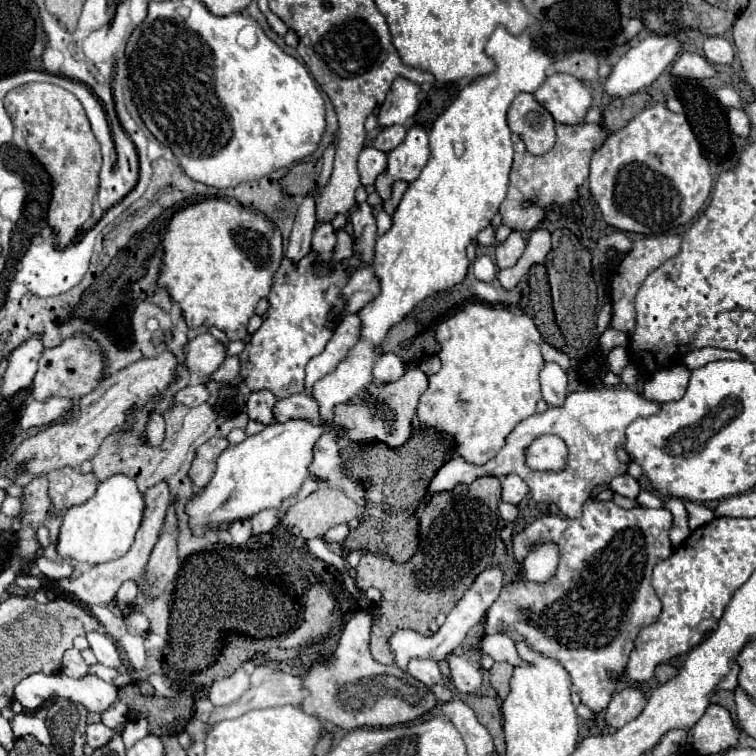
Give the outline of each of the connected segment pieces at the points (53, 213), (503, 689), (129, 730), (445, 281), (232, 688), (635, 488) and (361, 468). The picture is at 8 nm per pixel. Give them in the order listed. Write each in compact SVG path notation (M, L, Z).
M30 81L12 89L4 99L4 107L14 127L24 133L28 151L44 165L52 179L48 225L56 235L56 247L66 249L72 245L78 231L92 215L102 155L80 101L70 91L45 82Z
M494 663L490 669L490 681L492 687L498 691L498 695L504 699L504 695L508 695L508 681L512 677L512 665L510 663Z
M146 719L126 723L124 733L122 733L122 739L124 739L126 747L132 747L136 741L140 741L144 737L148 737L148 721Z
M538 25L530 27L520 37L514 37L504 27L498 27L486 45L486 53L496 61L496 71L478 77L472 85L464 87L456 97L456 101L434 121L430 131L430 159L422 169L420 177L414 183L410 183L408 189L404 191L400 205L392 215L392 227L376 239L374 247L376 257L372 269L380 277L382 291L372 303L360 309L362 337L346 355L346 359L342 359L342 363L332 373L322 377L314 385L312 395L320 405L322 419L330 421L334 405L354 399L372 381L372 367L376 357L380 355L378 347L394 323L402 321L422 299L438 291L446 291L466 277L470 265L470 261L466 259L466 247L474 241L474 237L482 229L490 225L492 217L498 213L498 207L508 191L508 173L512 167L512 139L510 129L506 125L506 111L518 93L534 93L540 87L540 83L544 83L548 67L552 65L552 57L548 57L540 49L534 49L534 39L530 37L530 31L536 29Z
M238 669L234 675L218 679L208 689L208 699L214 705L228 705L234 703L248 687L250 687L250 675L244 669Z
M628 473L612 479L612 481L610 481L610 489L616 491L616 493L620 493L620 495L624 495L624 497L628 497L628 499L636 499L638 493L640 493L638 481L632 479Z
M416 431L402 447L392 451L384 447L384 443L370 443L368 447L340 443L340 457L346 475L360 481L360 485L366 489L366 507L360 523L350 529L350 535L342 547L346 551L368 551L380 557L388 557L396 563L408 561L418 543L418 519L414 513L424 499L424 491L432 481L432 475L446 463L446 459L450 459L452 445L452 437L444 433L440 433L438 441L436 431Z

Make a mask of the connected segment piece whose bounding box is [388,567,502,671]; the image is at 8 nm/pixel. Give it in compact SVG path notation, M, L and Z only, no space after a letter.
M488 567L486 571L482 571L482 573L476 577L474 585L466 591L466 595L460 599L460 603L448 613L446 623L444 623L442 627L438 627L436 633L432 633L432 635L422 635L422 633L414 631L414 629L398 629L398 631L394 631L394 637L388 639L388 647L390 647L392 655L394 655L394 663L396 663L402 671L406 671L410 659L444 661L448 655L452 655L452 653L460 647L460 643L462 643L462 639L466 637L466 633L468 633L476 623L480 623L482 615L484 615L484 613L488 611L488 607L496 601L500 589L502 589L502 571L500 571L498 567Z

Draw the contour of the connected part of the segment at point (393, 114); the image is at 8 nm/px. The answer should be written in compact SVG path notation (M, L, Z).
M396 79L380 107L378 127L384 129L390 125L406 125L408 119L418 111L418 91L420 85L406 79Z

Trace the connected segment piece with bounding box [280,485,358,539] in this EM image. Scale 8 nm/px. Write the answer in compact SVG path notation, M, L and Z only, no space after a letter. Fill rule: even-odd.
M322 485L304 501L298 501L280 519L288 529L300 527L304 539L322 537L330 527L350 523L358 517L358 505L344 495L340 489Z

